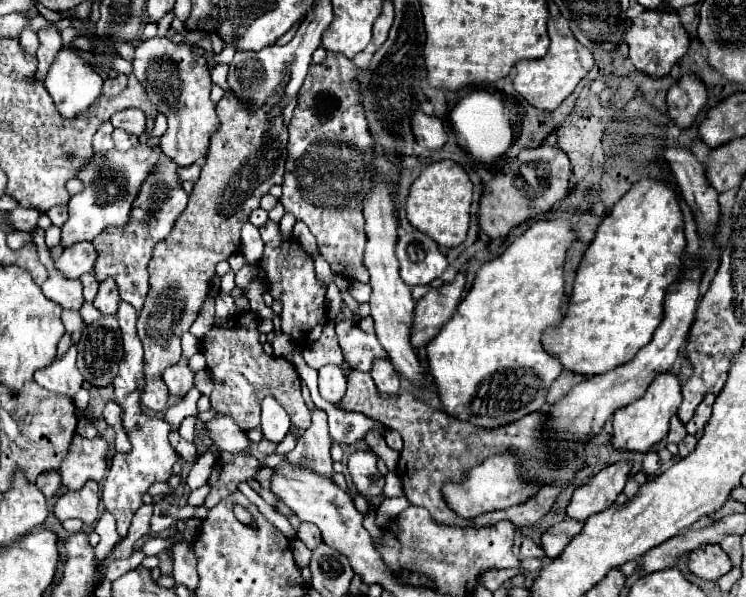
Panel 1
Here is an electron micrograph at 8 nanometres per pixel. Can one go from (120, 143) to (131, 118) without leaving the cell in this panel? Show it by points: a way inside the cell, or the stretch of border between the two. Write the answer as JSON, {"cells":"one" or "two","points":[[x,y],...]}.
{"cells":"two","points":[[114,128],[123,129],[123,131],[128,131],[133,135],[139,136]]}

